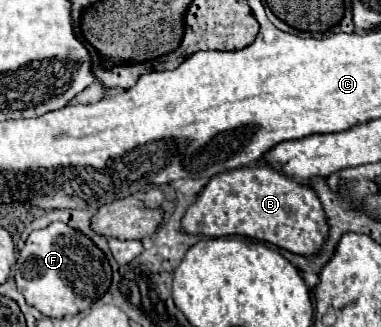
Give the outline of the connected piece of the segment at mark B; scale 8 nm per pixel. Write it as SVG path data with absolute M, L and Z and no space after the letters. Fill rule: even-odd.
M266 165L238 167L236 171L212 177L198 195L196 203L188 207L182 219L182 229L186 233L200 233L208 237L244 235L298 255L318 253L328 235L326 215L316 193L310 187L304 191L302 183L288 179Z

